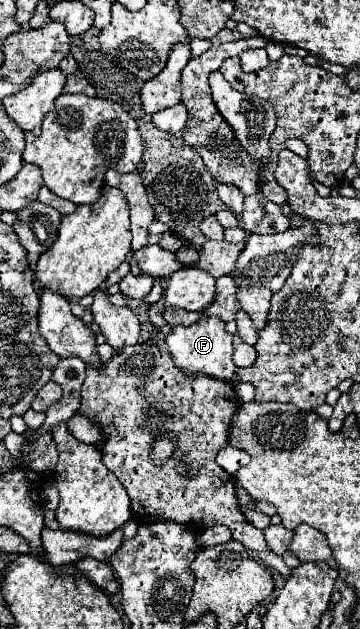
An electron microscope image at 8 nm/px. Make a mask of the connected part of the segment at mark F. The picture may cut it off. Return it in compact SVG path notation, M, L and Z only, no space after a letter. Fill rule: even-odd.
M201 316L191 326L175 326L165 342L175 366L189 376L205 374L217 380L231 380L235 376L237 368L233 364L233 336L225 330L225 322L219 318Z

